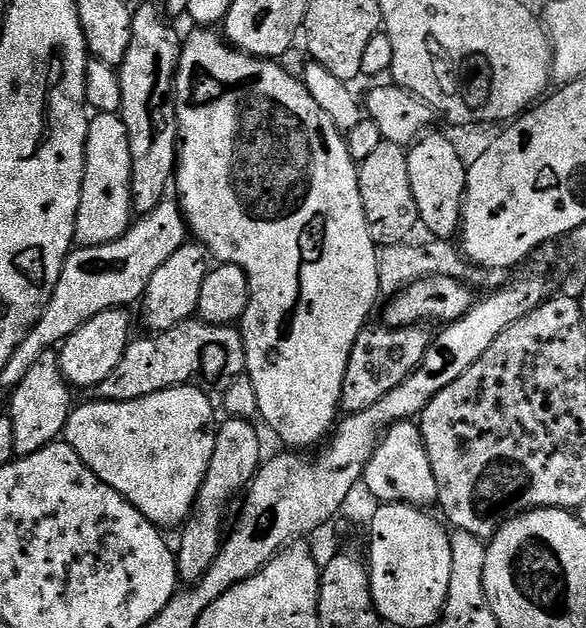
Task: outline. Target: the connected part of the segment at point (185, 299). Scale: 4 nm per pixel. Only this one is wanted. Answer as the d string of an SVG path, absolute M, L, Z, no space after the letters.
M195 240L185 242L158 272L154 272L154 277L146 288L142 299L144 306L144 322L152 332L169 330L178 324L189 321L196 314L198 308L198 296L202 292L202 280L206 280L210 269L210 255L208 247L201 246Z

